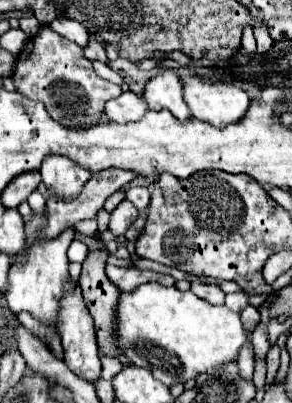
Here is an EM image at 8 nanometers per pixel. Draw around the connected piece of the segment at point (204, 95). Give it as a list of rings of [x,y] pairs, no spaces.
[[[175,66],[183,82],[183,98],[191,116],[205,120],[217,128],[243,118],[249,108],[249,96],[241,88],[225,82],[205,82],[191,74],[187,66]]]

